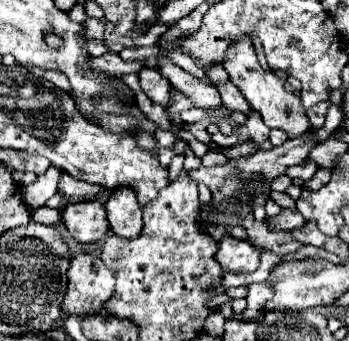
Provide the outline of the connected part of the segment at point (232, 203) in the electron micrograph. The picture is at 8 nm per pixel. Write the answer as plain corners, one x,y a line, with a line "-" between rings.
304,134
304,136
298,136
298,138
292,138
290,142
284,142
282,146
276,146
272,150
260,150
256,154
250,154
250,156
242,156
238,160
232,160
232,164
228,166
216,166
216,168
206,168
206,166
200,166
196,170
190,172
190,178
194,182
204,182
210,192
212,192
212,202
210,204
202,204
200,206
200,224
202,228
214,238
218,240
222,236
222,232
216,228
218,224
214,222
216,214
226,214
226,216
236,216
236,218
246,218
250,214
250,210
254,210
254,206
258,204
264,204
270,194
270,184
276,176
280,174
286,174
286,168
288,166
294,166
298,162
302,162
308,152
316,146
316,142

